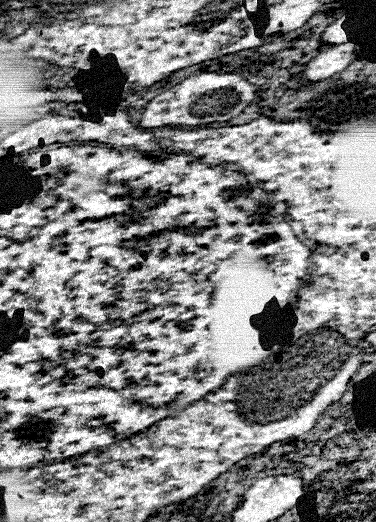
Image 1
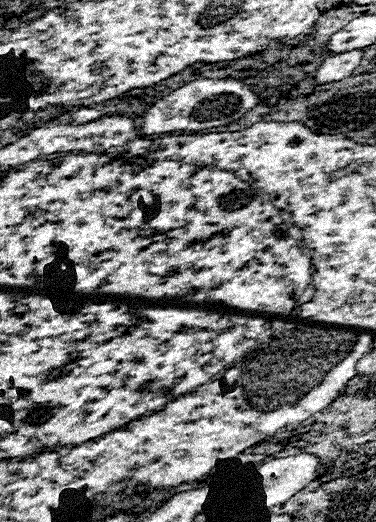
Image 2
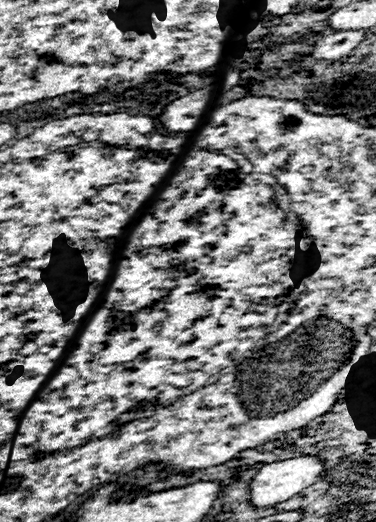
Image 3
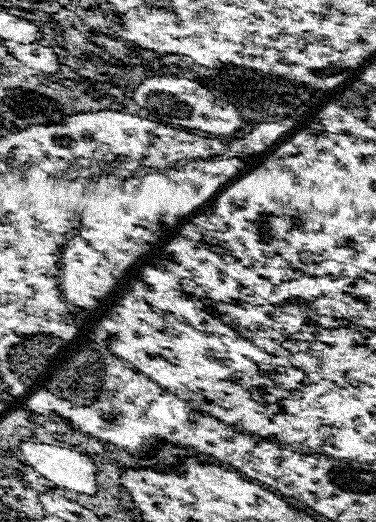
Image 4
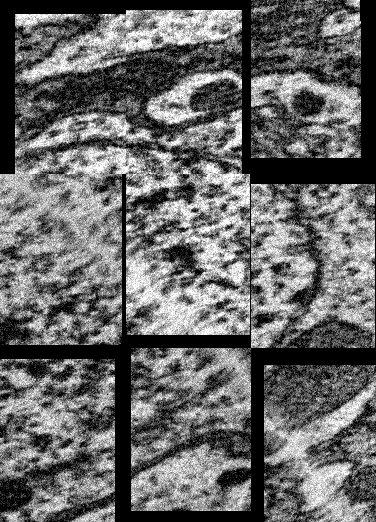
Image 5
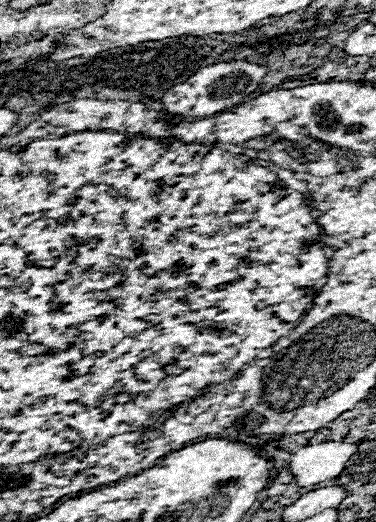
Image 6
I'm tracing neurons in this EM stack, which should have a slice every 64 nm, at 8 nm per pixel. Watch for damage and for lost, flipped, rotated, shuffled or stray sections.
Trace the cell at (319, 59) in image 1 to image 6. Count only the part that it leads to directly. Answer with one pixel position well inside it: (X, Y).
(368, 40)

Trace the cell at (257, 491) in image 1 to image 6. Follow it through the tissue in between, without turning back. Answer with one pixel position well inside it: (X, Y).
(318, 463)

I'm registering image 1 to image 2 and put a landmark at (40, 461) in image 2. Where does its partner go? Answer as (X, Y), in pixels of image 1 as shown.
(38, 471)

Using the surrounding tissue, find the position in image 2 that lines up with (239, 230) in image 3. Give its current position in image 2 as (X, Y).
(247, 247)

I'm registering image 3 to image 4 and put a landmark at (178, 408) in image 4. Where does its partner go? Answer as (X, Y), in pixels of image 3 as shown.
(169, 413)

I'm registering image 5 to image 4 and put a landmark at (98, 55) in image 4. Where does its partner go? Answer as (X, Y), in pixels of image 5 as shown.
(273, 24)

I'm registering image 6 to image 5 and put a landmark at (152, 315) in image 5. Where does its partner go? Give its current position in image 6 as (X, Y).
(146, 327)

